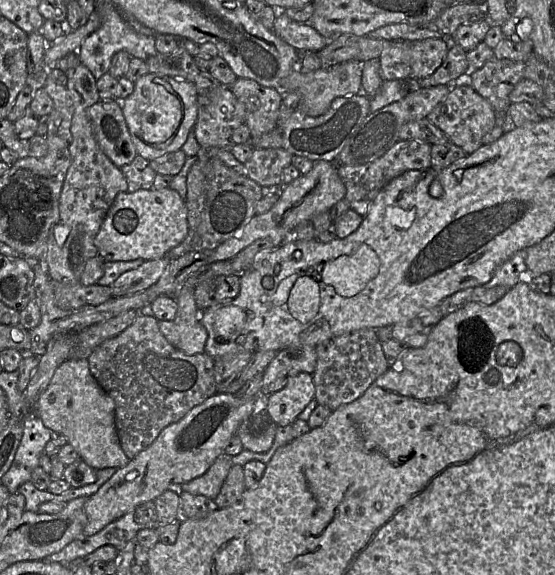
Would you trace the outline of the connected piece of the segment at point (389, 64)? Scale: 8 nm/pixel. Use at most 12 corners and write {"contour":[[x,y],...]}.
{"contour":[[448,39],[397,40],[379,56],[383,81],[419,81],[444,61]]}

